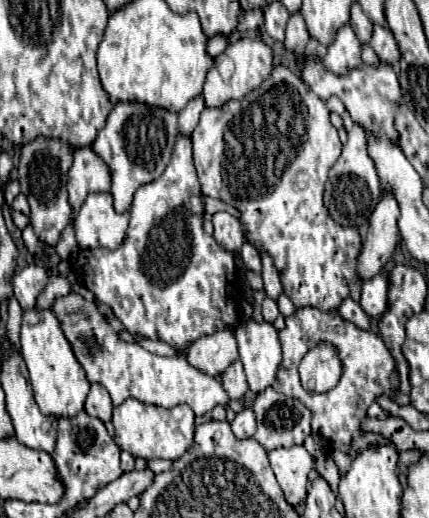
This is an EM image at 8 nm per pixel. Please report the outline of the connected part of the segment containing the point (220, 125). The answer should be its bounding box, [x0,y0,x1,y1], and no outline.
[193,65,361,311]

